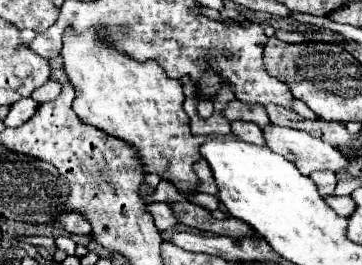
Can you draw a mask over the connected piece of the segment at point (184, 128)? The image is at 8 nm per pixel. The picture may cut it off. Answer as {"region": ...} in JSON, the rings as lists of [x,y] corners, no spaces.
{"region":[[[86,31],[80,35],[66,33],[64,45],[62,45],[62,59],[64,59],[64,71],[68,73],[68,79],[76,89],[74,113],[86,125],[104,129],[108,135],[130,143],[138,151],[142,171],[160,175],[160,179],[170,181],[184,195],[198,193],[198,177],[196,177],[192,165],[196,161],[200,161],[200,157],[202,157],[200,143],[204,141],[204,137],[192,135],[192,131],[190,131],[190,119],[188,119],[186,111],[182,109],[184,93],[182,93],[180,81],[170,79],[164,73],[164,69],[154,61],[136,63],[134,59],[118,53],[112,45],[108,47],[108,43],[102,43],[96,37],[96,31]]]}

